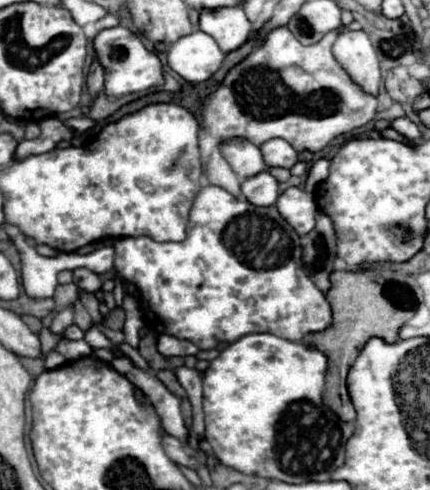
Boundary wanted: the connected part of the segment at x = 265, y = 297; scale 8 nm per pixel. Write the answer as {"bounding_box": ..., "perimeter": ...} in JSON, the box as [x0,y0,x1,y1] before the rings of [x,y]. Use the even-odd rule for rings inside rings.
{"bounding_box":[115,170,331,350],"perimeter":[[[263,170],[243,180],[240,195],[251,204],[243,198],[231,196],[219,186],[201,188],[195,196],[187,238],[183,242],[155,242],[147,236],[115,240],[115,270],[139,288],[145,324],[155,334],[171,334],[193,342],[201,350],[207,350],[215,348],[219,342],[235,342],[253,332],[271,332],[279,334],[279,338],[299,342],[305,334],[323,332],[331,326],[331,306],[325,300],[325,294],[303,270],[299,234],[273,206],[279,198],[279,182]]]}

